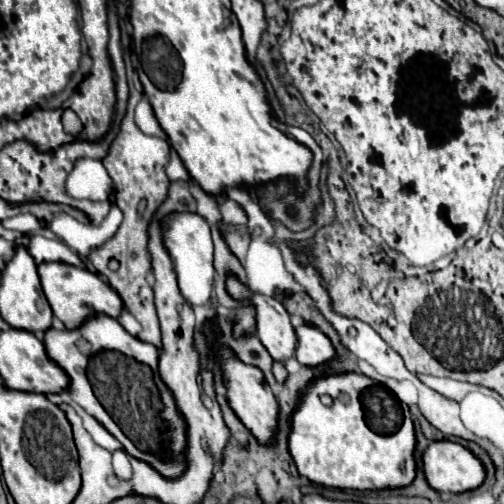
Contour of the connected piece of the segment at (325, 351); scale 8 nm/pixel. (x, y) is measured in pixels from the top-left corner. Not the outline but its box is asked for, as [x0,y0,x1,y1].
[294,324,336,366]

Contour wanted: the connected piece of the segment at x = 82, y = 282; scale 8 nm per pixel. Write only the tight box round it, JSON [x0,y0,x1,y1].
[38,262,124,328]

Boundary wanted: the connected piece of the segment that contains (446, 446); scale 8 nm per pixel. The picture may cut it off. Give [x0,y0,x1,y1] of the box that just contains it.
[422,440,484,494]

